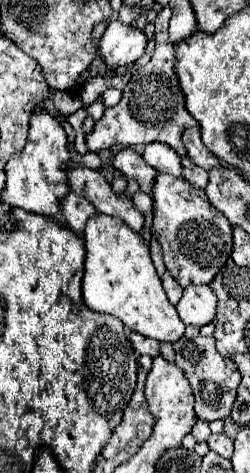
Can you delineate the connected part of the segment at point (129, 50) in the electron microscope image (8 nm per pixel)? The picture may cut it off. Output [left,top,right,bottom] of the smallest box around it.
[99,20,147,70]

